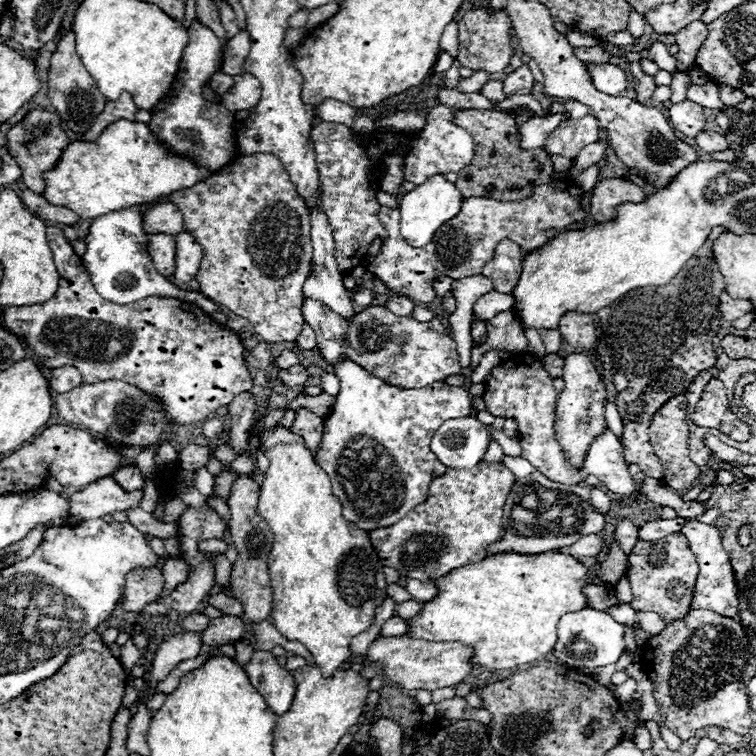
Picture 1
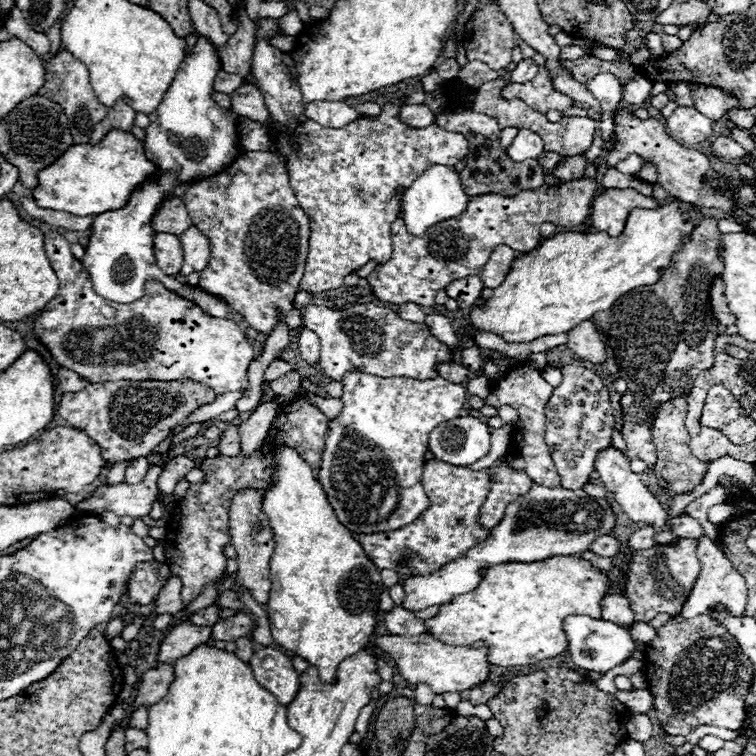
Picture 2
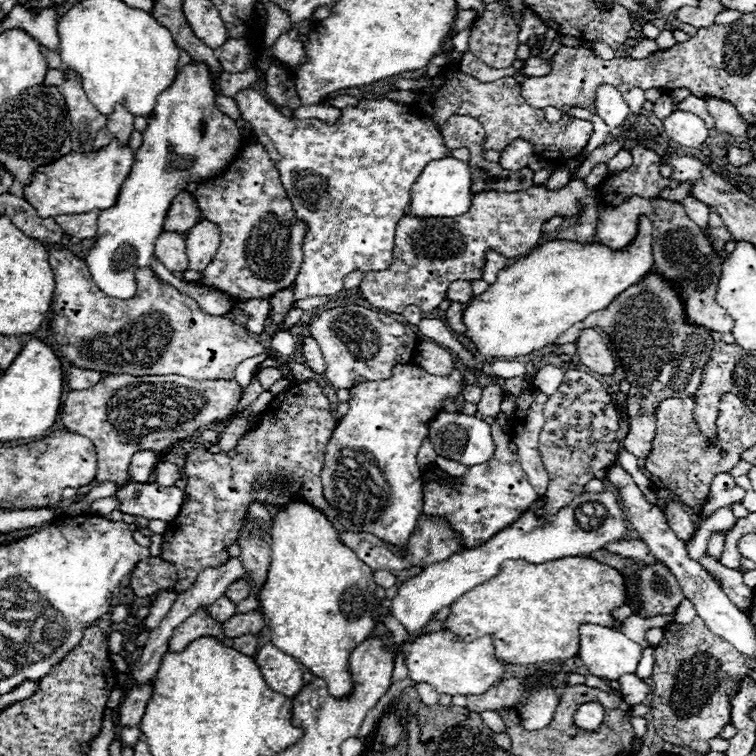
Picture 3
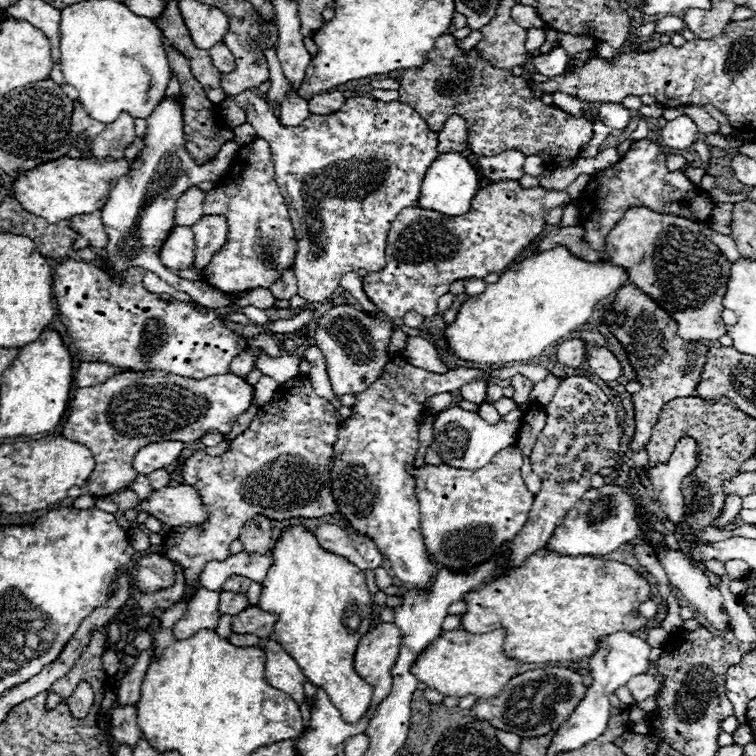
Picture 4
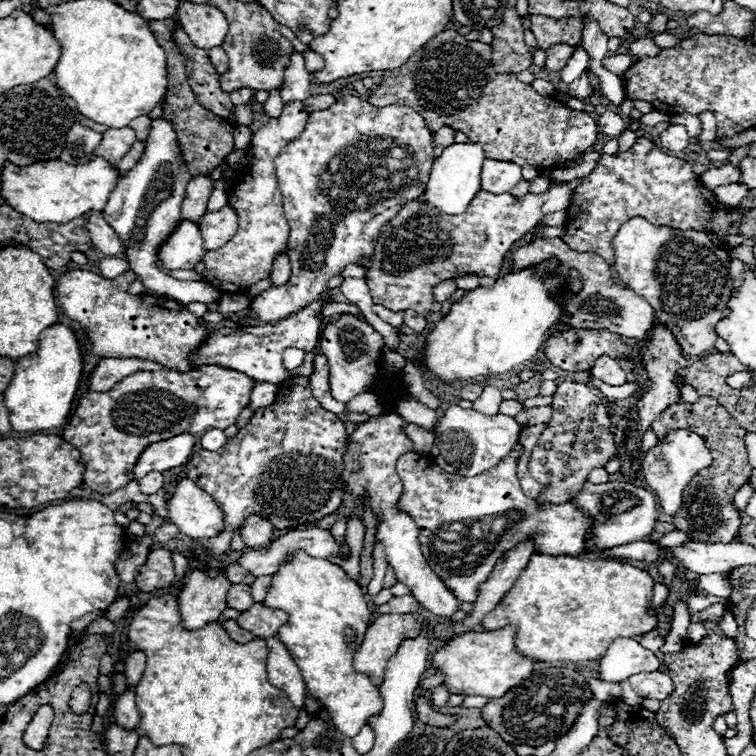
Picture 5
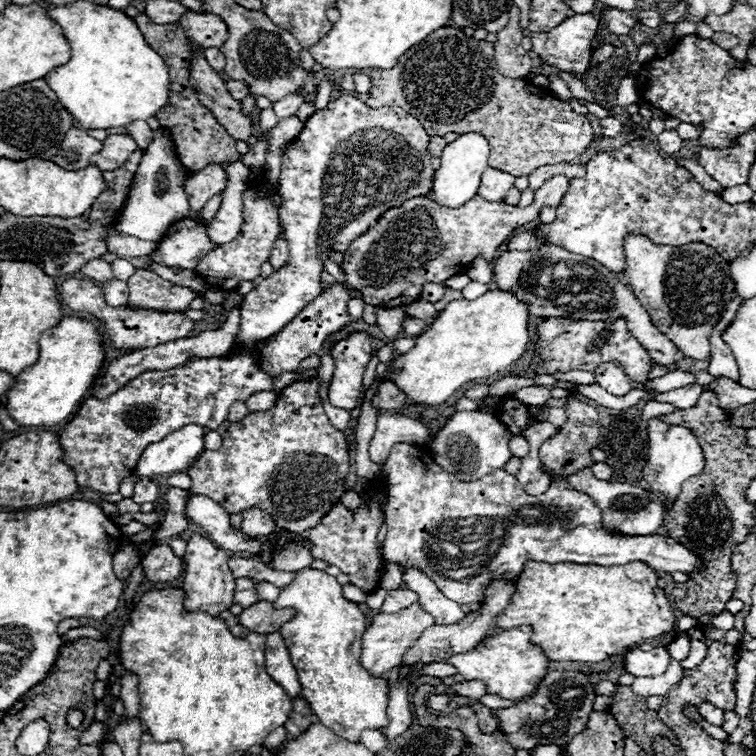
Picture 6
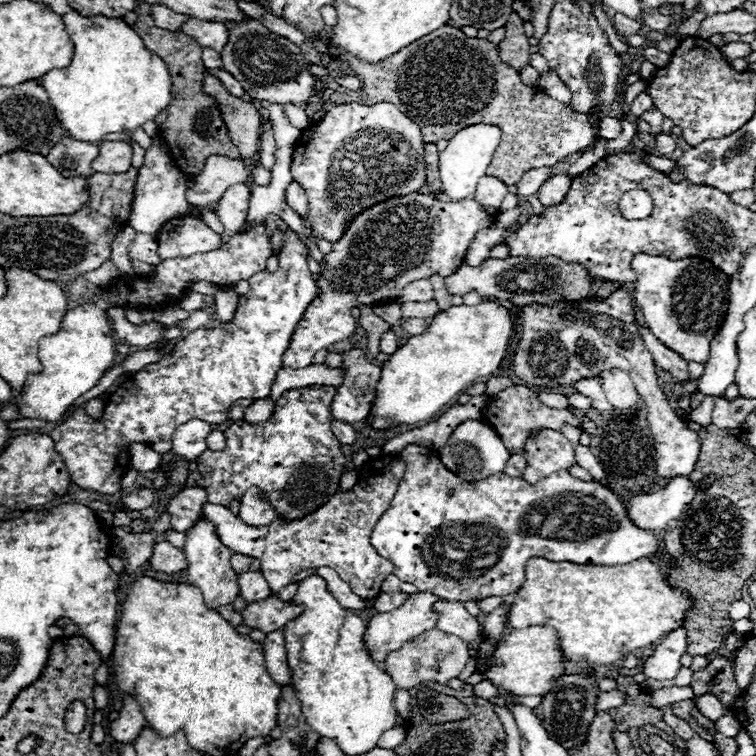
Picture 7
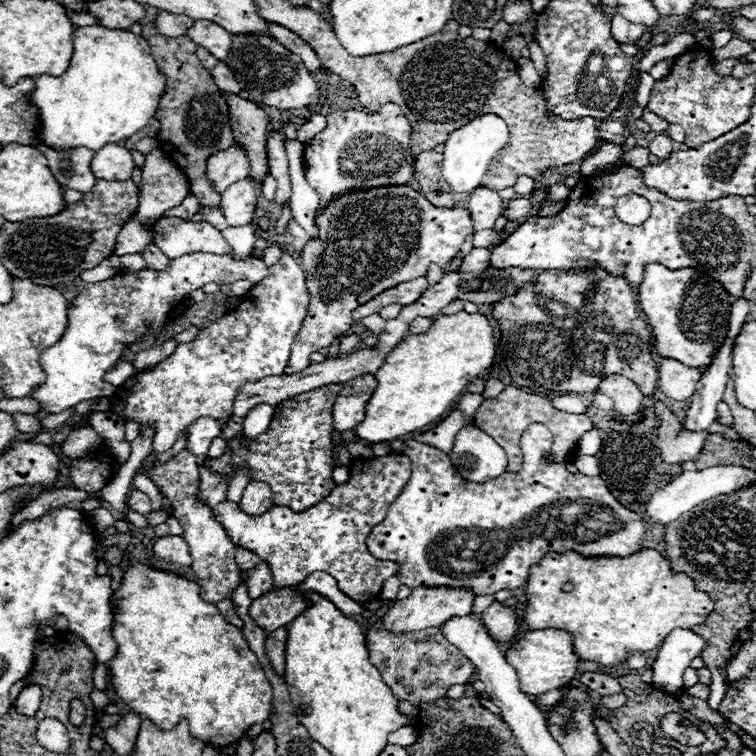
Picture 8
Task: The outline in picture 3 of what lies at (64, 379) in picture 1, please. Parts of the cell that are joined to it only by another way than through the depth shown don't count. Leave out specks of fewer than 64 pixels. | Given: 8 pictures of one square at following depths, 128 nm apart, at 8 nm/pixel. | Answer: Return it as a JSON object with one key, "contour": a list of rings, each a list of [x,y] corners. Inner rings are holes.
{"contour":[[[72,366],[66,374],[66,386],[68,390],[86,390],[92,388],[102,380],[102,372],[98,370],[84,370],[78,366]]]}

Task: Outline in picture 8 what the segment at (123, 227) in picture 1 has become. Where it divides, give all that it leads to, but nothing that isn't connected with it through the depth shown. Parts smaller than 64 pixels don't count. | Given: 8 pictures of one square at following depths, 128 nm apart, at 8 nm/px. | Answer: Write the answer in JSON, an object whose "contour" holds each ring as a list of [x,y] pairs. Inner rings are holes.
{"contour":[[[154,148],[146,156],[146,164],[142,168],[140,208],[136,216],[146,226],[154,226],[154,222],[162,218],[164,210],[178,206],[188,194],[190,182],[186,174],[170,162],[160,148]]]}

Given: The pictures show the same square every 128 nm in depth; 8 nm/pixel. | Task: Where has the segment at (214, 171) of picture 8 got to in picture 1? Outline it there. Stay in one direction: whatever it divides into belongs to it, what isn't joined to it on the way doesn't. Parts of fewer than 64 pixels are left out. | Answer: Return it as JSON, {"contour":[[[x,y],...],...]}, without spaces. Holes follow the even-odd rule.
{"contour":[[[164,202],[144,212],[144,230],[148,234],[170,234],[184,232],[184,216],[174,202]]]}

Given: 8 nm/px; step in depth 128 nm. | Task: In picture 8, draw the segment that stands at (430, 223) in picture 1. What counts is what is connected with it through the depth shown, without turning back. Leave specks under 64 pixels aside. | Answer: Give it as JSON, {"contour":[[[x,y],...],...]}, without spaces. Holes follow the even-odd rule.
{"contour":[[[482,114],[458,130],[450,132],[444,142],[444,160],[442,160],[442,176],[448,180],[454,192],[472,192],[480,186],[480,178],[484,176],[492,158],[508,144],[508,124],[496,114]]]}

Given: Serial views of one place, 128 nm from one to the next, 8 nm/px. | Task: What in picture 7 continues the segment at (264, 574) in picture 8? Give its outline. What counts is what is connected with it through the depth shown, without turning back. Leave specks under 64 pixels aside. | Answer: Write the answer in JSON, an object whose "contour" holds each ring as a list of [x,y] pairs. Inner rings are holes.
{"contour":[[[260,572],[238,574],[238,582],[240,582],[240,594],[248,602],[256,602],[256,600],[268,598],[272,594],[272,590],[268,588],[268,582],[264,580],[264,576]]]}

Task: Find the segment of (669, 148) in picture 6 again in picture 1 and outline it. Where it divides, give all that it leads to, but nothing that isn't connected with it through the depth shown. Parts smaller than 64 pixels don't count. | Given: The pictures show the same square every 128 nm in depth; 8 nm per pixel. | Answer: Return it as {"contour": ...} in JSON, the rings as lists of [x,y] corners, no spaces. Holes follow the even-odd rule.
{"contour":[[[684,100],[680,104],[672,104],[668,114],[670,114],[668,120],[672,122],[674,130],[682,132],[688,138],[698,136],[706,126],[706,116],[702,114],[702,106],[694,104],[690,100]]]}

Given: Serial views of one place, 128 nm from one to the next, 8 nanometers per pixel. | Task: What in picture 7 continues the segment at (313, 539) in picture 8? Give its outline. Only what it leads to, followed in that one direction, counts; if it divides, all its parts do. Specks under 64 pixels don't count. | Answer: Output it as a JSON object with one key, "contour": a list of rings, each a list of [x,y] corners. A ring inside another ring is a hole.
{"contour":[[[394,454],[368,458],[358,468],[358,482],[354,488],[336,492],[328,504],[300,520],[288,522],[284,518],[276,518],[268,526],[248,526],[220,504],[204,504],[202,516],[214,522],[224,546],[260,560],[262,574],[268,580],[272,592],[280,592],[298,572],[306,568],[328,566],[338,572],[338,576],[352,588],[354,594],[362,596],[364,600],[374,600],[380,594],[384,578],[392,574],[394,566],[378,556],[378,552],[370,546],[370,530],[388,510],[404,470],[406,464]]]}

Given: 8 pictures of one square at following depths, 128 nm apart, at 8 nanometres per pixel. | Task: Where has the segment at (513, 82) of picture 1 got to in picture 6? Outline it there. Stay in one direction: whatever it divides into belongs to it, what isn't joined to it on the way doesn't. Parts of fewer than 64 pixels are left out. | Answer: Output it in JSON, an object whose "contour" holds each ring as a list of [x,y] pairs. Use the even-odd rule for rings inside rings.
{"contour":[[[574,14],[566,20],[562,20],[552,32],[544,32],[544,34],[530,34],[534,52],[548,64],[556,66],[562,72],[570,72],[570,74],[580,74],[586,76],[590,72],[590,62],[592,62],[592,40],[598,32],[598,16],[594,14]]]}

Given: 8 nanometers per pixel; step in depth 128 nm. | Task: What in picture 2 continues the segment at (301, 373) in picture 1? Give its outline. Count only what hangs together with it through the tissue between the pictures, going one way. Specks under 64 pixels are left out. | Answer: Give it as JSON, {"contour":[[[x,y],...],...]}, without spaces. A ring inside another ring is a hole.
{"contour":[[[296,370],[284,374],[282,378],[270,382],[270,388],[274,390],[276,396],[292,396],[300,390],[300,374]]]}

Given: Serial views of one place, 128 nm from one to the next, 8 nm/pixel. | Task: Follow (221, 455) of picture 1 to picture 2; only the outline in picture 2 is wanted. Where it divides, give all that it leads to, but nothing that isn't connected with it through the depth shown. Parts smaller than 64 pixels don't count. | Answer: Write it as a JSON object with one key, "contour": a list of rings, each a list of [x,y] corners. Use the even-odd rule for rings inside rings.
{"contour":[[[230,424],[222,436],[220,436],[220,442],[218,442],[218,450],[222,456],[238,456],[240,454],[240,432],[238,432],[238,426]]]}

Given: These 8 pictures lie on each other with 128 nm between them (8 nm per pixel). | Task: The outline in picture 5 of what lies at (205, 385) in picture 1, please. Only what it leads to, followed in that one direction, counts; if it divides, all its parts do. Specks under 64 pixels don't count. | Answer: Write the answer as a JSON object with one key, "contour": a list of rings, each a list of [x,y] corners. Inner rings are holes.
{"contour":[[[70,270],[58,278],[56,284],[56,302],[58,306],[80,326],[86,328],[90,340],[92,340],[92,352],[100,354],[104,358],[146,358],[146,360],[156,360],[164,364],[170,370],[192,370],[188,364],[188,354],[200,346],[200,342],[208,336],[208,328],[192,314],[188,312],[182,304],[176,304],[166,298],[154,298],[146,294],[128,294],[126,288],[136,280],[134,272],[128,270],[124,276],[118,276],[116,280],[102,278],[96,272],[90,270]],[[288,348],[284,350],[284,366],[286,370],[294,370],[304,362],[304,352],[300,352],[298,348]]]}

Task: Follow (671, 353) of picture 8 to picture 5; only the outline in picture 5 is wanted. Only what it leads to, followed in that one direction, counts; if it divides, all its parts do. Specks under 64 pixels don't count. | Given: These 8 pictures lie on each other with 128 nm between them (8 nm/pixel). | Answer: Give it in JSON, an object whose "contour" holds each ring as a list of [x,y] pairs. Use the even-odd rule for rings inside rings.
{"contour":[[[632,218],[622,224],[618,234],[614,236],[614,272],[620,282],[632,288],[638,296],[644,296],[648,304],[654,308],[656,318],[674,334],[680,350],[688,356],[704,356],[714,348],[716,342],[716,324],[724,318],[722,310],[726,308],[732,294],[732,278],[730,278],[730,256],[718,244],[714,244],[702,232],[676,232],[670,228],[660,228],[648,224],[646,220]]]}

